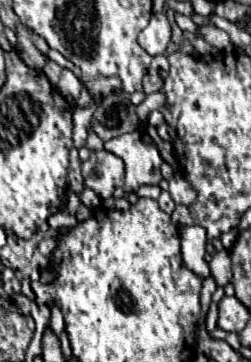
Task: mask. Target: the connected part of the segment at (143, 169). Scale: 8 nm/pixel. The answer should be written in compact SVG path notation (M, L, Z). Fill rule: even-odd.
M134 130L118 138L112 138L110 142L104 142L104 148L124 160L126 192L134 192L142 184L156 186L162 180L162 174L160 174L162 156L158 152L158 146L148 134Z

